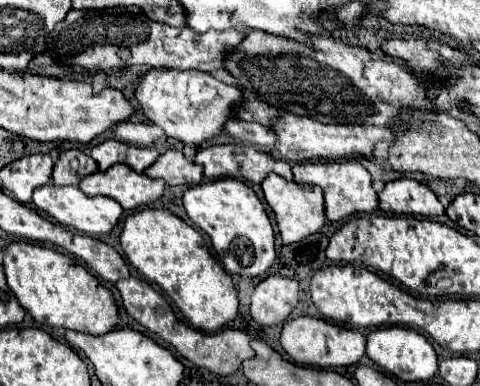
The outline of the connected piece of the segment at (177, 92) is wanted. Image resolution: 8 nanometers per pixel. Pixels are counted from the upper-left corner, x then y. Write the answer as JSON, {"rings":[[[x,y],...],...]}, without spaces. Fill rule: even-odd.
{"rings":[[[148,70],[136,90],[134,96],[140,104],[142,114],[156,126],[160,126],[166,136],[182,140],[192,146],[200,146],[204,140],[210,140],[222,132],[222,126],[228,118],[232,118],[232,106],[242,100],[238,88],[228,86],[206,72],[198,70]]]}

